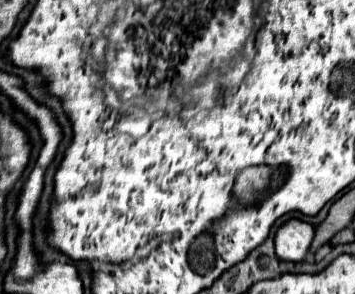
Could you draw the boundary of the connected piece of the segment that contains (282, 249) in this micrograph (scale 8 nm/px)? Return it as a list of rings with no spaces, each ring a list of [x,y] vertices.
[[[288,219],[276,233],[276,255],[284,261],[304,261],[314,239],[314,225],[304,219]]]

